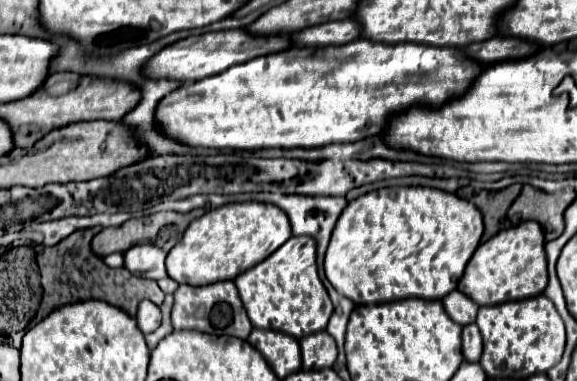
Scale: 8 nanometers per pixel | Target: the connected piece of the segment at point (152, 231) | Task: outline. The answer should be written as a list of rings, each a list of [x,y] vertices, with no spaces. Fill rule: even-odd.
[[[197,208],[197,210],[191,210],[187,214],[181,214],[181,212],[157,212],[157,214],[151,214],[151,216],[143,216],[143,218],[131,218],[127,220],[123,226],[117,226],[117,228],[103,228],[91,242],[91,250],[97,254],[97,256],[109,256],[113,252],[125,252],[129,250],[131,246],[135,244],[143,244],[143,242],[149,242],[149,244],[155,244],[155,246],[161,246],[165,252],[169,252],[183,236],[185,228],[191,224],[191,220],[203,216],[205,210],[203,208]]]

